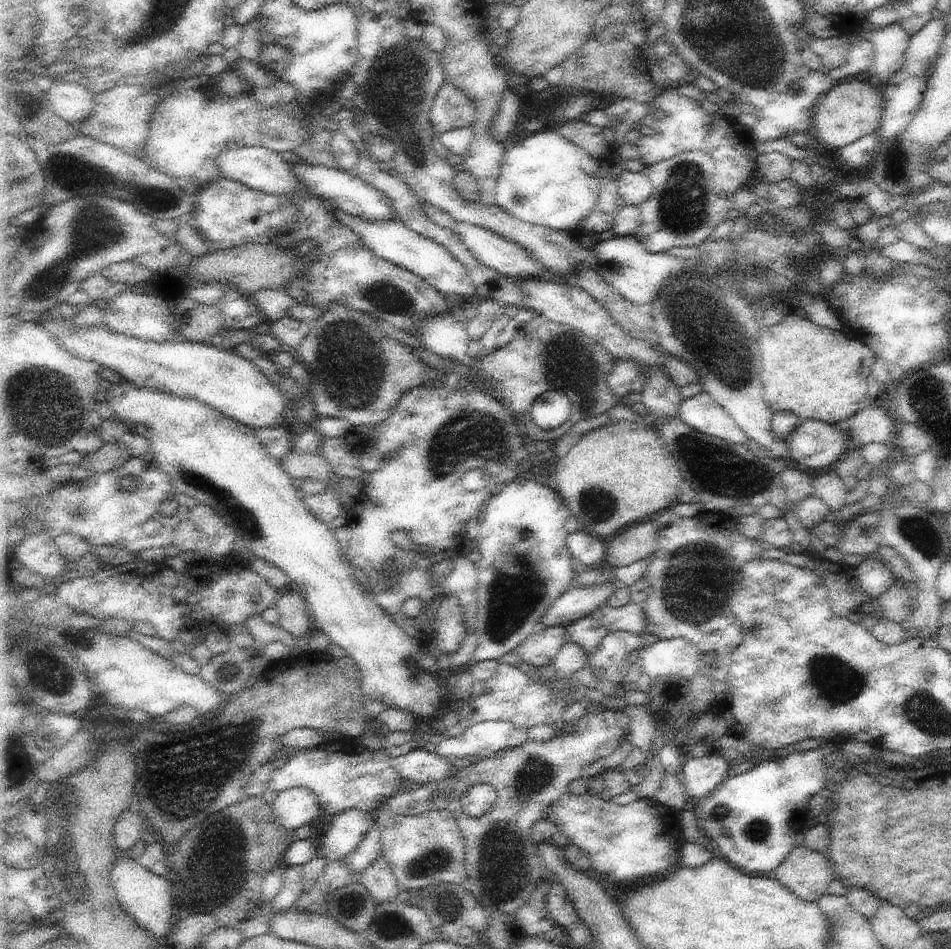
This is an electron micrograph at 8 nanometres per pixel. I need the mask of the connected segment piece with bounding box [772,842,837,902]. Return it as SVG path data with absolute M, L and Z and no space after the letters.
M801 842L794 847L790 856L776 868L772 875L784 886L794 891L794 894L803 901L814 902L818 902L826 894L830 882L837 877L833 864L827 854L810 850Z

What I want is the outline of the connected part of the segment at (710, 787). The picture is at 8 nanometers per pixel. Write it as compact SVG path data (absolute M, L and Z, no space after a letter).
M715 753L683 761L679 780L688 797L707 798L728 778L730 764L722 755Z

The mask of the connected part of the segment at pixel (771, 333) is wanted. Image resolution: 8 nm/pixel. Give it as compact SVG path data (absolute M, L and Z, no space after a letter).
M788 313L778 324L762 327L759 349L764 398L773 413L789 411L801 421L816 419L839 426L860 411L868 399L868 376L877 356L843 332L817 325L804 315Z

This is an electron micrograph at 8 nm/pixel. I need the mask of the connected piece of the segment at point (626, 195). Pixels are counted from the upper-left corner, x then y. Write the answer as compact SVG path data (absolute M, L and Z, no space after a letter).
M625 169L619 170L617 185L625 204L637 207L648 200L653 191L653 184L644 173L635 173Z

